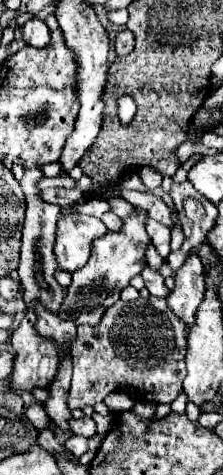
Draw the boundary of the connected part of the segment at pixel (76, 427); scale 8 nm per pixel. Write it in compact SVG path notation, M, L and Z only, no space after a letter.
M71 418L69 420L69 430L77 436L93 436L95 434L95 420L93 418Z

